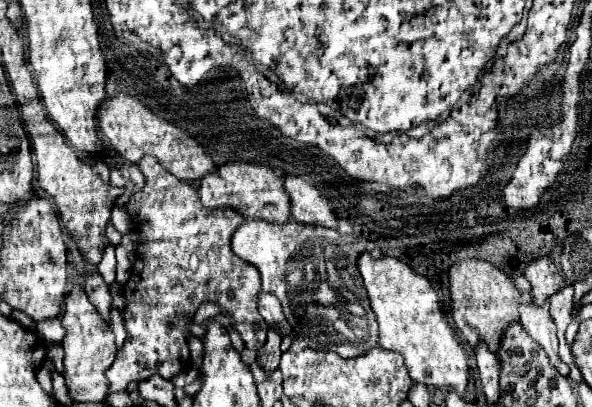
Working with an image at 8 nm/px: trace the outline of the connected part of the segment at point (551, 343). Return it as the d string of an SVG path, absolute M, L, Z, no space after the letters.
M534 303L524 305L524 309L520 309L520 323L528 331L528 335L546 351L550 365L556 367L560 375L568 377L570 367L566 363L562 363L562 359L558 355L556 325L548 313L548 303L542 307L536 307Z

